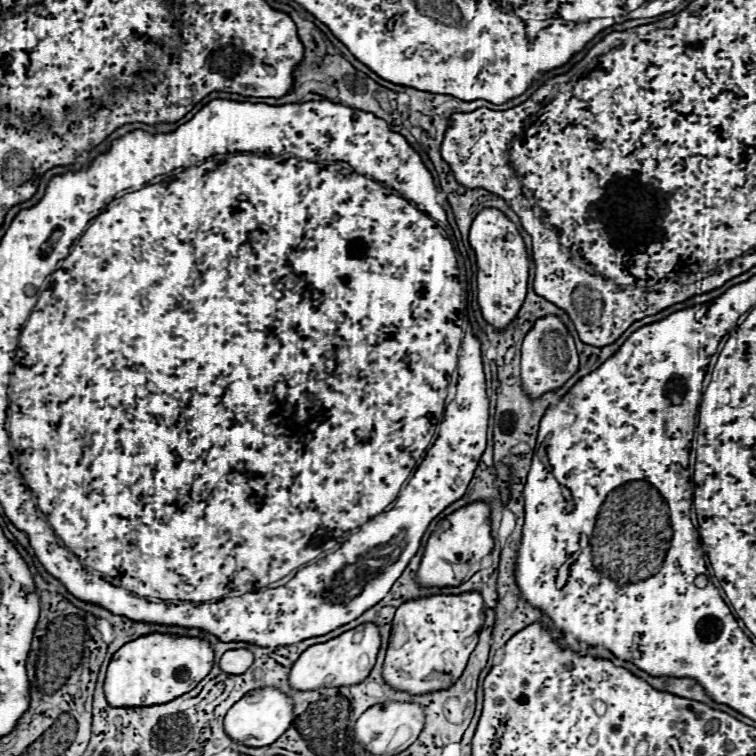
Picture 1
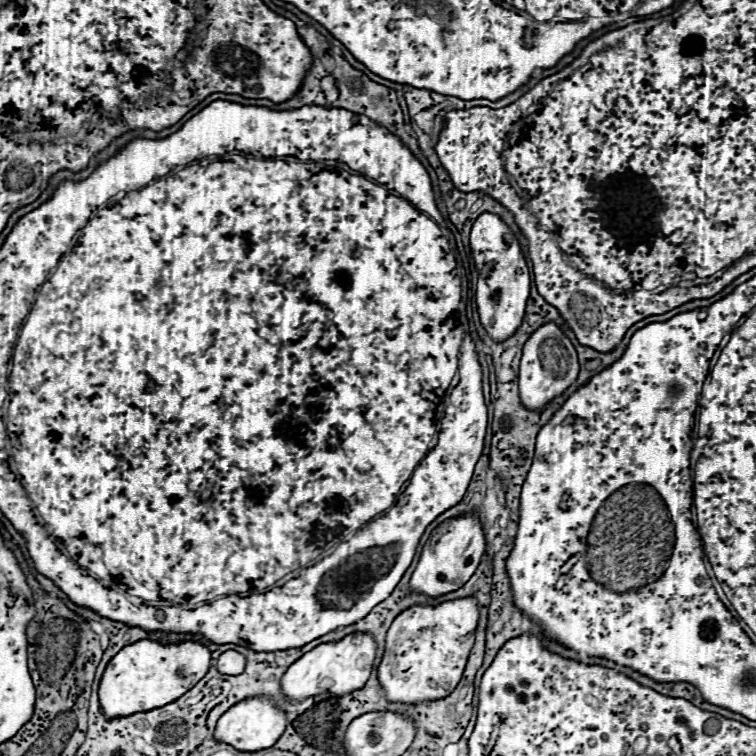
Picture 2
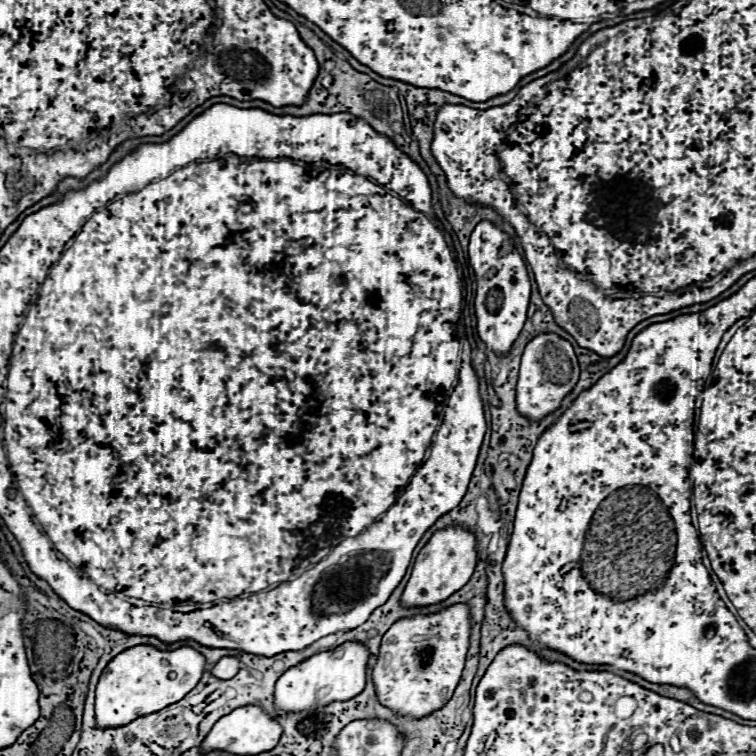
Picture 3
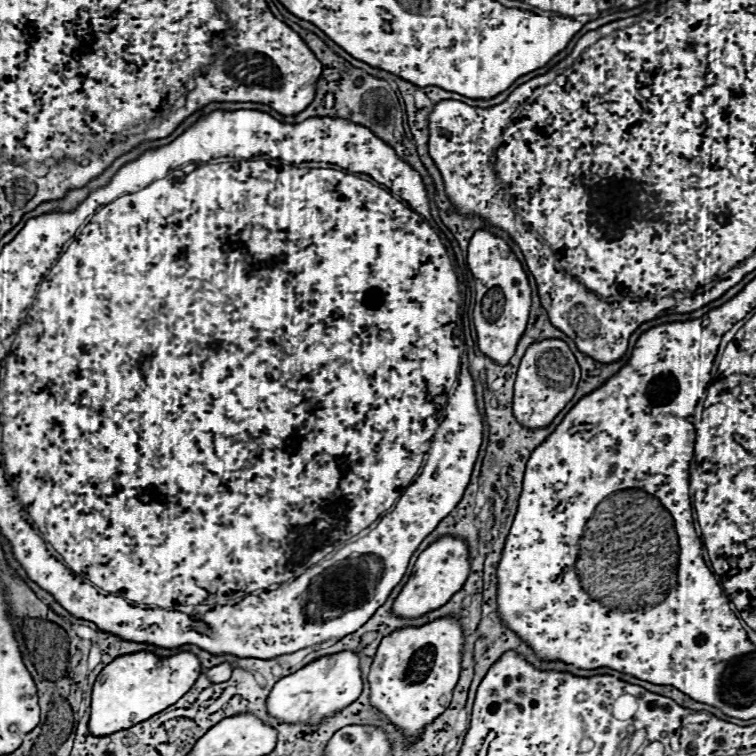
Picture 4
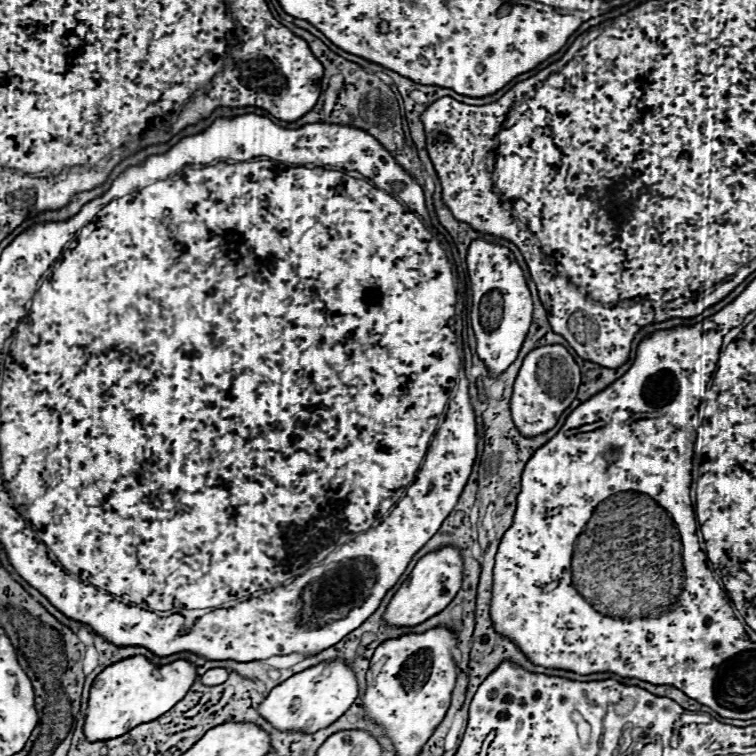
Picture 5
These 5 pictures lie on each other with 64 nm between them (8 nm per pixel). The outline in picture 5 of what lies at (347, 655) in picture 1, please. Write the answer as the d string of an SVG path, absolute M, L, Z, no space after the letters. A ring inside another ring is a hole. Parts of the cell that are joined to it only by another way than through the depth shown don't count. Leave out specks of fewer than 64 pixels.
M348 660L320 662L312 668L306 668L282 684L274 686L268 698L260 704L258 712L278 730L296 730L304 734L314 734L320 728L330 726L340 718L352 702L358 698L358 680Z

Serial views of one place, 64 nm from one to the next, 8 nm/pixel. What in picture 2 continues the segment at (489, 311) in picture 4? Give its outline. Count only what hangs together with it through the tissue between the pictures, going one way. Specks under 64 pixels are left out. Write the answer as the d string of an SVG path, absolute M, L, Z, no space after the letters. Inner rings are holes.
M484 212L476 218L470 234L470 248L474 254L476 268L480 272L476 288L480 322L492 340L502 342L516 332L516 328L524 318L524 306L530 294L530 276L526 258L510 226L498 214L492 212Z

